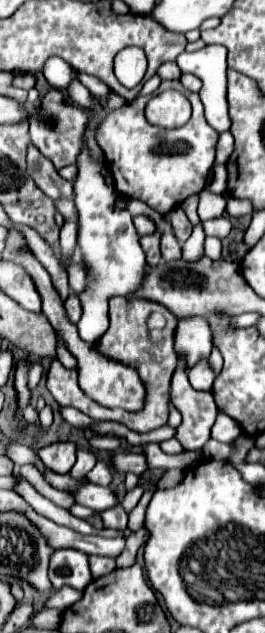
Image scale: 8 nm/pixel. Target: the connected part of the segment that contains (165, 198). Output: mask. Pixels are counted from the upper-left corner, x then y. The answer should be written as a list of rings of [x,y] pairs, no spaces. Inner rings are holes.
[[[161,81],[159,89],[183,89],[183,95],[193,105],[193,115],[187,125],[183,125],[181,129],[163,129],[151,125],[145,119],[145,105],[153,95],[159,93],[155,91],[151,95],[139,97],[123,109],[117,109],[115,113],[109,113],[97,129],[97,143],[101,145],[105,159],[109,161],[115,189],[121,195],[141,199],[151,209],[165,215],[205,187],[207,175],[213,167],[219,133],[205,121],[203,103],[197,93],[185,89],[179,81]]]

